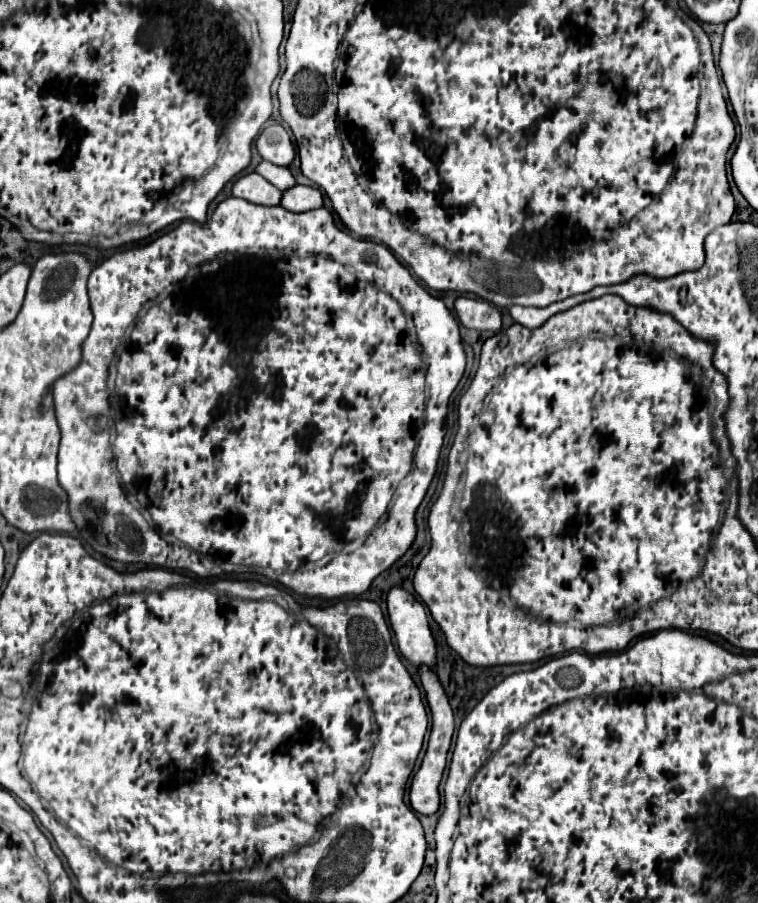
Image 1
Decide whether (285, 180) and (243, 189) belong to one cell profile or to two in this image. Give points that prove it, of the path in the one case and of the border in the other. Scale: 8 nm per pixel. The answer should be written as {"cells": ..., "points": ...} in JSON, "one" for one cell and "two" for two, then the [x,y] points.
{"cells":"two","points":[[256,172],[262,175],[262,177],[264,177],[266,181],[272,183],[274,187],[277,187],[278,189],[280,189],[280,191],[283,192]]}

